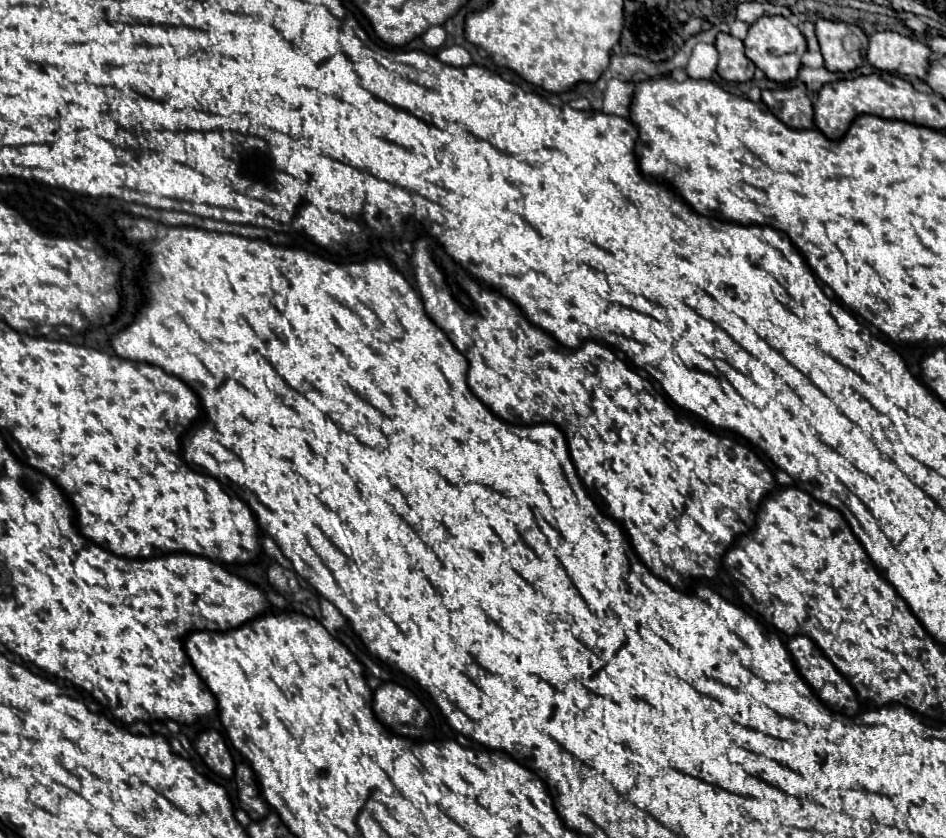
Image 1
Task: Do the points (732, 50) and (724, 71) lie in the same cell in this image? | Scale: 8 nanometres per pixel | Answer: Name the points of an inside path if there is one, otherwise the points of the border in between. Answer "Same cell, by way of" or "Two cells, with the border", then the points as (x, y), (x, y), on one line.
Same cell, by way of (725, 61)

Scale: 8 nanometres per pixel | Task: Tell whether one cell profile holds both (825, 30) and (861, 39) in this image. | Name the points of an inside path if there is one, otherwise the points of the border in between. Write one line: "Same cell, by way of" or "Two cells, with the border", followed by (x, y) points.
Same cell, by way of (843, 32)

